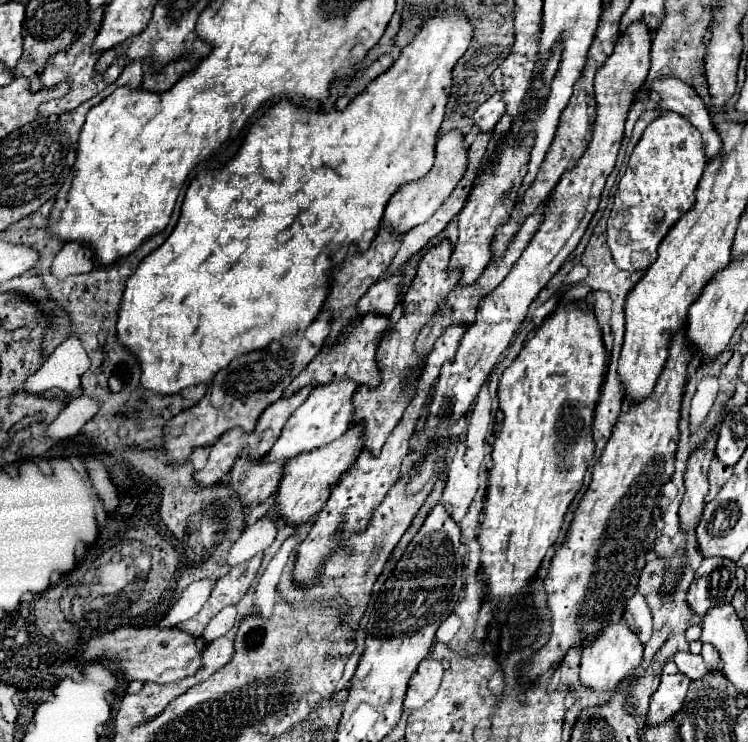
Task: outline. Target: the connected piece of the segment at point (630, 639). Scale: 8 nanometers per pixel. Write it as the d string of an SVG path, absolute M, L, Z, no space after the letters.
M624 618L616 624L608 622L600 636L586 638L580 664L580 680L584 686L592 690L614 690L626 674L632 674L634 668L640 666L640 662L642 662L642 644L638 640L638 634L630 630Z

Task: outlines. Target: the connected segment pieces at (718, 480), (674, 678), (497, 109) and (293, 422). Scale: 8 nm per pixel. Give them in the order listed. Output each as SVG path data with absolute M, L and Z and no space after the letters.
M712 460L710 464L710 472L708 472L708 482L710 482L710 490L706 496L706 502L710 502L718 490L724 486L724 482L732 476L732 468L724 468L724 464L720 464L718 460Z
M670 660L662 670L662 680L658 690L650 698L650 708L646 714L646 726L662 724L674 718L682 710L682 702L688 690L690 678L684 676L678 666Z
M496 92L490 100L478 106L474 114L474 124L480 130L492 130L498 124L498 120L504 116L504 112L506 112L506 104L502 100L502 92Z
M352 378L334 380L332 384L324 384L324 386L314 388L310 392L308 400L288 418L280 438L276 440L272 450L266 454L266 460L272 462L272 460L292 458L292 456L298 456L300 452L308 452L312 448L318 448L320 444L328 444L328 442L340 438L354 422L352 396L354 396L356 388L358 388L358 382Z

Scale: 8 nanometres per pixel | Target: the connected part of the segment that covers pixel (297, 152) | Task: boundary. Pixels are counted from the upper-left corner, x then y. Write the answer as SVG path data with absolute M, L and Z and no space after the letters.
M450 8L446 12L440 12L434 18L428 18L422 26L422 30L414 36L414 40L400 52L400 56L394 60L392 68L388 72L380 74L380 78L372 80L360 96L356 96L348 108L342 112L332 110L332 112L316 112L312 108L302 108L292 104L290 100L280 100L260 117L246 132L244 142L236 156L228 160L224 166L214 168L214 170L202 170L190 182L186 190L186 198L182 204L182 214L172 230L172 234L166 238L166 242L148 254L134 274L128 278L126 288L124 288L124 298L122 298L122 308L120 308L120 318L118 318L118 340L124 344L130 352L134 352L140 360L142 366L142 388L154 390L158 394L178 394L180 390L194 386L194 384L208 384L212 382L212 376L220 368L226 368L236 356L242 356L244 352L252 352L254 348L264 348L272 340L280 340L280 336L294 334L298 330L304 330L312 324L312 320L318 316L330 286L332 286L332 270L340 266L348 254L348 248L356 244L360 250L368 250L372 240L378 234L380 222L384 208L390 200L390 196L404 184L418 180L420 176L426 176L428 170L434 164L434 148L438 142L438 132L440 124L444 120L444 110L446 110L446 100L450 98L452 92L452 68L456 62L462 58L466 52L470 40L474 34L474 26L466 18L466 14L460 8Z

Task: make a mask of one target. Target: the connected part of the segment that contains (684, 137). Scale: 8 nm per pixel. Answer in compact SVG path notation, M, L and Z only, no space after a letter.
M674 112L660 114L636 144L628 168L618 182L608 218L608 248L620 270L644 272L658 256L658 244L674 222L696 202L696 186L706 168L700 132Z

